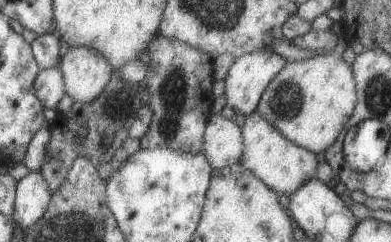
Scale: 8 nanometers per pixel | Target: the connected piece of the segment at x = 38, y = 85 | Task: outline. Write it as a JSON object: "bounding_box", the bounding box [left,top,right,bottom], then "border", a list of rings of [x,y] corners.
{"bounding_box":[32,66,64,110],"border":[[[58,66],[38,71],[32,83],[35,96],[44,108],[54,110],[64,91],[64,80]]]}

